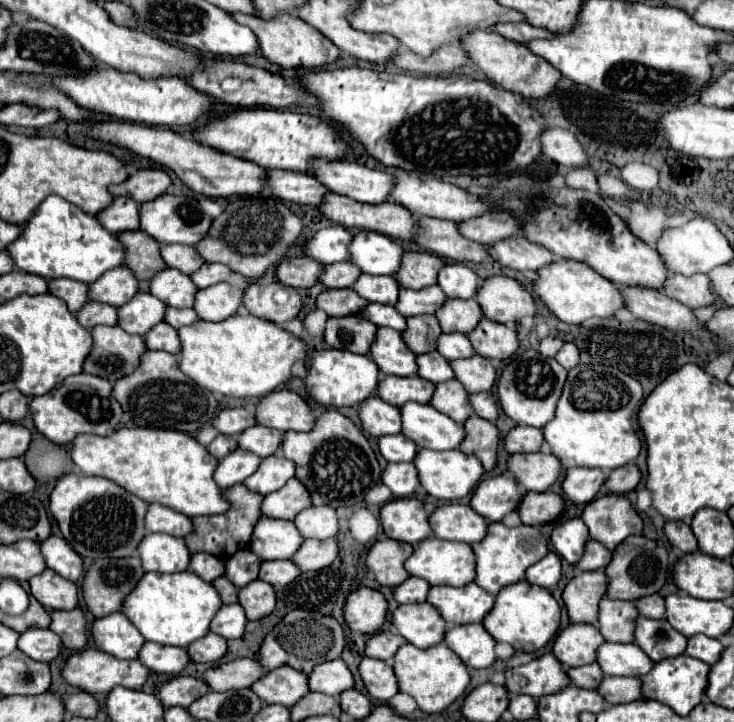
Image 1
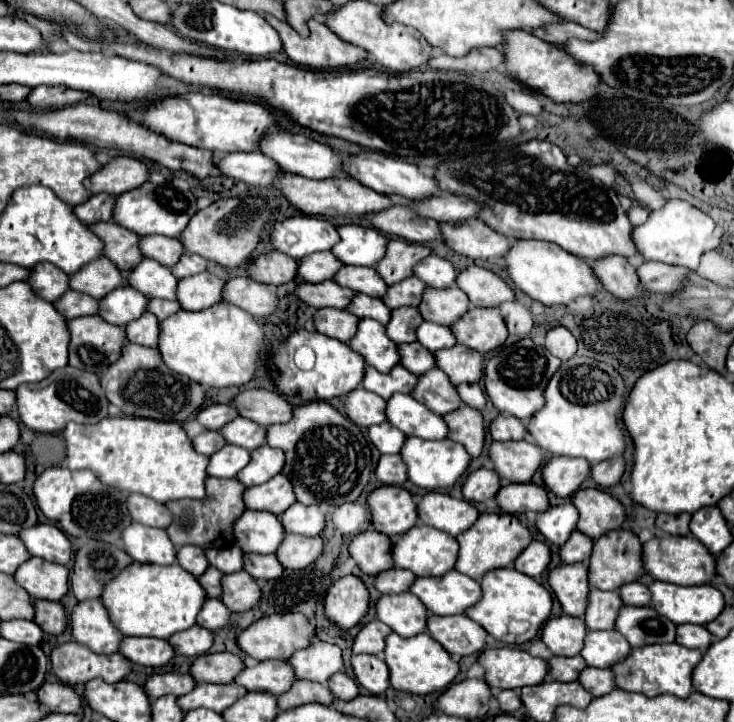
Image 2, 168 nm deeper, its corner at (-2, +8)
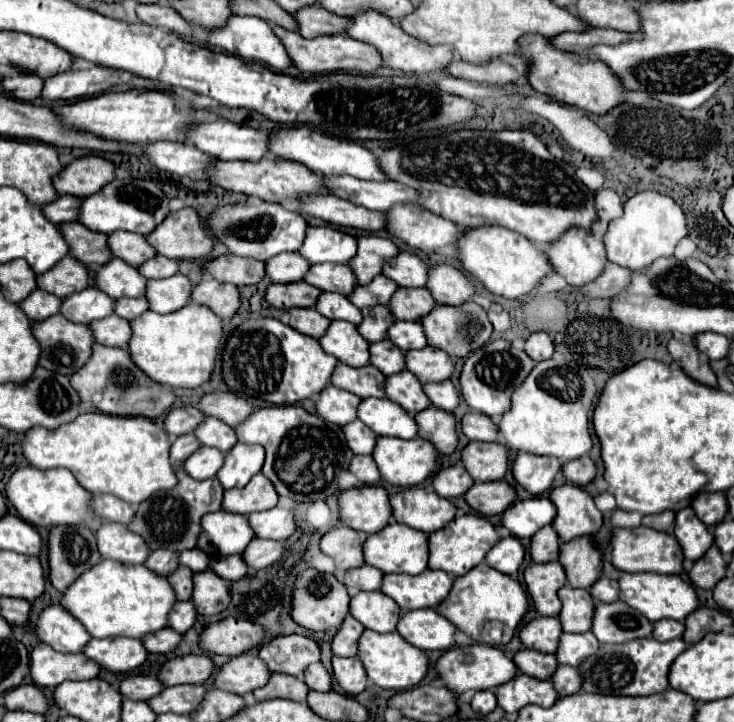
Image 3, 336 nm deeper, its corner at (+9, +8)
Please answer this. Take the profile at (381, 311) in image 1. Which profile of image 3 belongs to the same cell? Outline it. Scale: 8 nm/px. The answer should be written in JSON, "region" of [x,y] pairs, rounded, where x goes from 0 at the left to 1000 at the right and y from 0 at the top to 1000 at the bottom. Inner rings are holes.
{"region":[[[437,404],[432,418],[429,418],[429,429],[448,443],[473,443],[473,446],[481,446],[481,449],[492,446],[492,429],[484,427],[475,418],[475,413],[467,410],[467,407]]]}

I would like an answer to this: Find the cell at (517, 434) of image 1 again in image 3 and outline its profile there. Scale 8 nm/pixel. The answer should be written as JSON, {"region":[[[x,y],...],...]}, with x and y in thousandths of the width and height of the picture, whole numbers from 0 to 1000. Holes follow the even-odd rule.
{"region":[[[639,571],[628,582],[628,596],[639,609],[653,609],[653,612],[672,612],[677,607],[677,587],[653,571]]]}

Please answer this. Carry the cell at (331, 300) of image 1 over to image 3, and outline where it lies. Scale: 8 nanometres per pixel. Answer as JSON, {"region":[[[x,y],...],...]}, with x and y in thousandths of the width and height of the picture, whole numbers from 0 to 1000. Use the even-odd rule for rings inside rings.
{"region":[[[396,391],[396,393],[369,393],[361,402],[361,416],[372,427],[394,429],[394,427],[421,427],[429,421],[435,410],[435,402],[426,399],[424,393],[410,391]]]}

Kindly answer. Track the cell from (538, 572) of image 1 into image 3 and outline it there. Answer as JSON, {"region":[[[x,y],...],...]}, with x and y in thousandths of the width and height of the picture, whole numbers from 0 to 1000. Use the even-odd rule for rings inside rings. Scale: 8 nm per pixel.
{"region":[[[685,742],[661,770],[661,778],[685,792],[685,795],[702,795],[713,778],[715,762],[710,756],[710,751],[702,742]]]}

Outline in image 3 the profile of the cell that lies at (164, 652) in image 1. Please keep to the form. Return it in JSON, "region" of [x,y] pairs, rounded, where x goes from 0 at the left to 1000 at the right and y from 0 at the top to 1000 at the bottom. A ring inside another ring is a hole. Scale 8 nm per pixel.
{"region":[[[159,881],[154,886],[121,886],[113,906],[129,914],[138,925],[149,931],[176,931],[192,922],[200,911],[200,900],[192,886],[170,886]]]}

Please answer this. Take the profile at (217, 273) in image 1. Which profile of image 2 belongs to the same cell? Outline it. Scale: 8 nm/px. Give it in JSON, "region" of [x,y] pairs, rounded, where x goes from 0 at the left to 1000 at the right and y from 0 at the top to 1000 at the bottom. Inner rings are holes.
{"region":[[[251,352],[245,357],[245,366],[234,368],[234,377],[240,385],[256,385],[256,382],[264,382],[264,380],[272,380],[283,371],[283,360],[270,355],[270,352]]]}

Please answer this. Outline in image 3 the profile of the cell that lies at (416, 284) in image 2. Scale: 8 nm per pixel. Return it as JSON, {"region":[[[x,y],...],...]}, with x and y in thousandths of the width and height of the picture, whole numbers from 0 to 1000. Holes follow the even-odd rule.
{"region":[[[516,380],[516,382],[511,382],[503,393],[497,393],[497,396],[486,393],[486,396],[481,399],[481,404],[473,407],[473,413],[475,413],[486,427],[497,427],[497,424],[527,421],[538,402],[541,402],[541,393],[535,393],[530,385],[525,385],[522,380]]]}

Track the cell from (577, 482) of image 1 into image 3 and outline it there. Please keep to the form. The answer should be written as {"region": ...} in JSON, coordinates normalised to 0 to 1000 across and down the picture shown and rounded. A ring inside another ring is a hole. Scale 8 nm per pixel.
{"region":[[[704,629],[699,637],[699,662],[718,681],[734,687],[751,679],[756,659],[764,651],[764,637],[751,632],[729,632],[729,629]]]}

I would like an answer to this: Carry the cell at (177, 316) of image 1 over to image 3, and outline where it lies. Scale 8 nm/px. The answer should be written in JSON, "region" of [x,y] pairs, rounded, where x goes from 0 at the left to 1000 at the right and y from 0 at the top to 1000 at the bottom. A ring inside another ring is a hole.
{"region":[[[195,410],[192,413],[165,413],[165,416],[157,416],[154,432],[162,440],[181,443],[181,438],[192,438],[192,432],[198,432],[200,427],[203,424],[200,424],[200,416]]]}

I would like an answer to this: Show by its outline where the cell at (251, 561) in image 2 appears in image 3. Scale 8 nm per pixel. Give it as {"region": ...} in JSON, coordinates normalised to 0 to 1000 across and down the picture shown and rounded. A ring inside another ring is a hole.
{"region":[[[298,770],[298,773],[287,773],[285,787],[301,798],[304,803],[320,806],[331,798],[339,795],[339,787],[334,778],[328,778],[328,770]]]}

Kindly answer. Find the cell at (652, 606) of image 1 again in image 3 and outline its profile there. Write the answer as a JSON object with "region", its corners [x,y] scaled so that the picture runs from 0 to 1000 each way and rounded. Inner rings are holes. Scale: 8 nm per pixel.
{"region":[[[816,801],[805,814],[802,823],[813,831],[813,834],[835,834],[841,831],[841,803],[830,803],[830,801]]]}

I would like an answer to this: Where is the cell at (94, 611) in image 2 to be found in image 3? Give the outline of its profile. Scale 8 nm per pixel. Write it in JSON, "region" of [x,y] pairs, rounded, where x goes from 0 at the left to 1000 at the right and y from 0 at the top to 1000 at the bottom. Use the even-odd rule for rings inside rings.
{"region":[[[80,837],[56,845],[48,864],[48,881],[78,903],[110,903],[124,884],[121,875],[116,875],[116,870],[110,870],[110,864],[105,864],[105,859],[99,859],[99,853],[94,853]]]}

